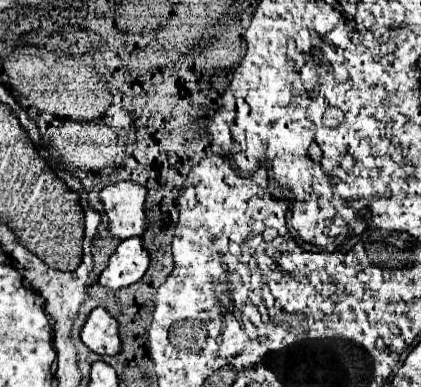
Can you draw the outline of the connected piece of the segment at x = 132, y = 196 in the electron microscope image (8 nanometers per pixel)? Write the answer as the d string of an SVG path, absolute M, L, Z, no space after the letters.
M117 182L101 190L101 200L107 206L109 230L117 238L131 238L143 234L147 228L145 200L147 188L135 182Z

